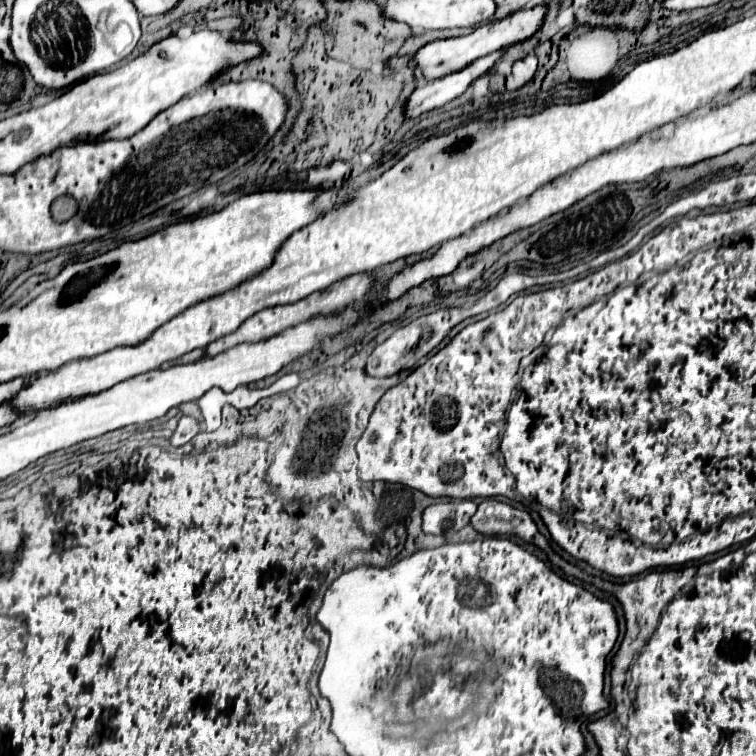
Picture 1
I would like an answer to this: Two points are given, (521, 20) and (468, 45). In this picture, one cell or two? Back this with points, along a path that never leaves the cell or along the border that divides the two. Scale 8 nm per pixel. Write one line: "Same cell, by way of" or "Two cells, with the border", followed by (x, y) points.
Same cell, by way of (471, 49)

